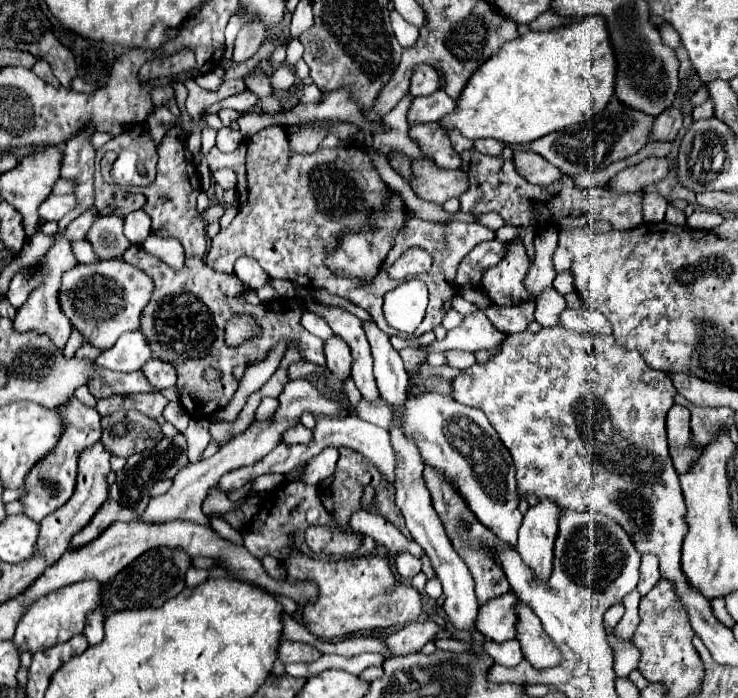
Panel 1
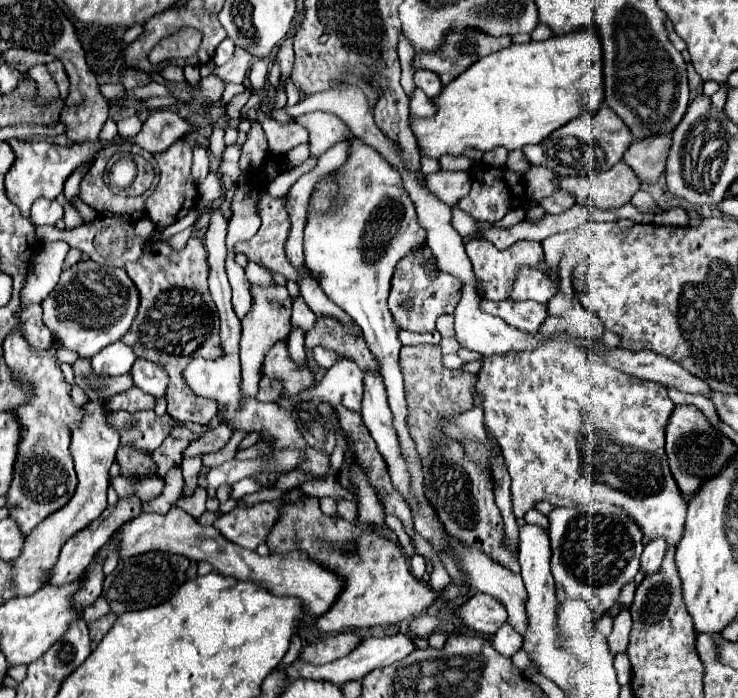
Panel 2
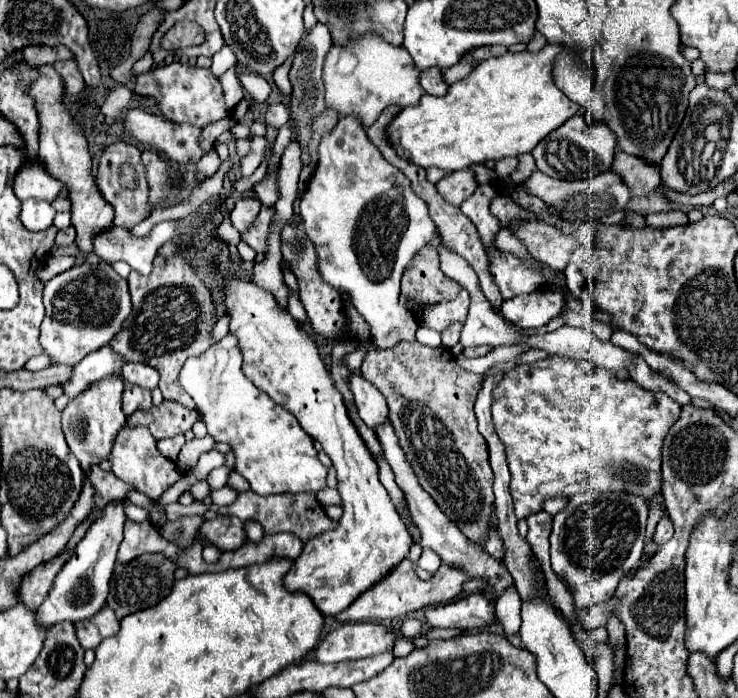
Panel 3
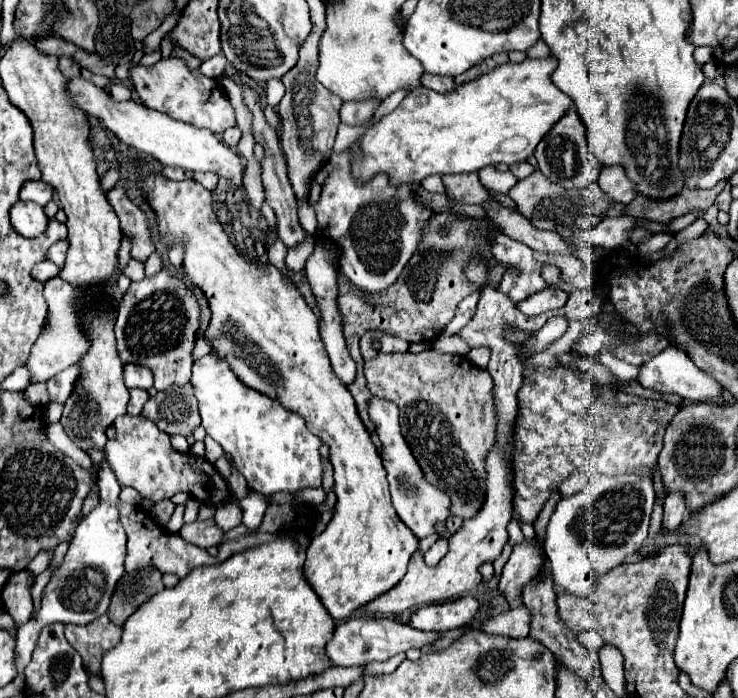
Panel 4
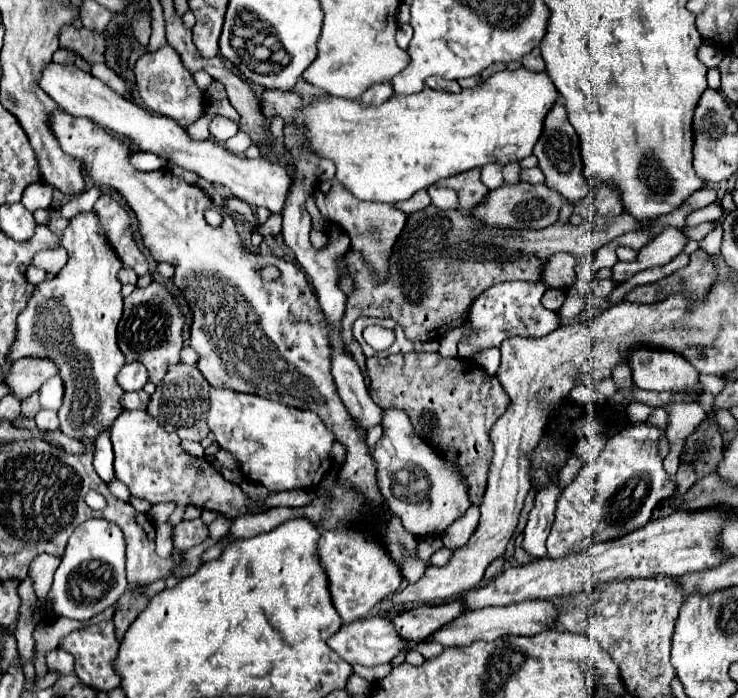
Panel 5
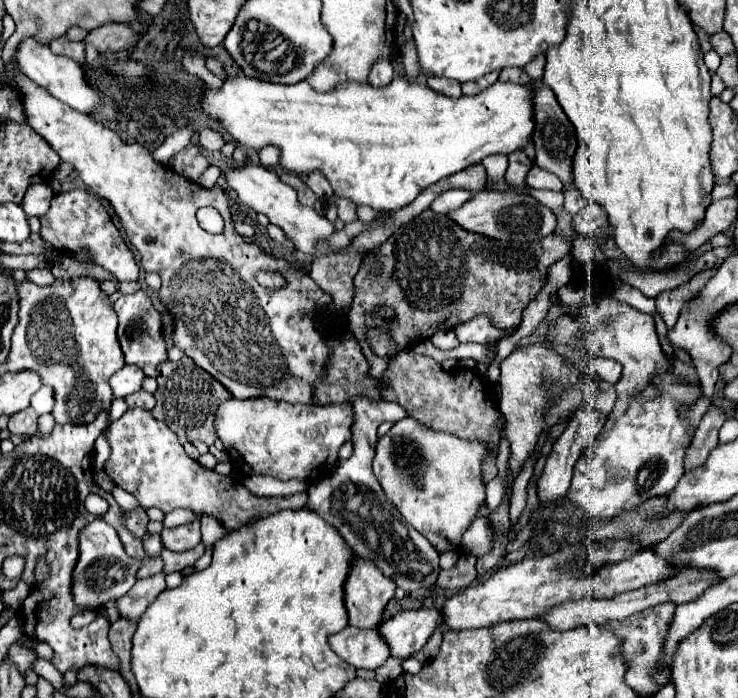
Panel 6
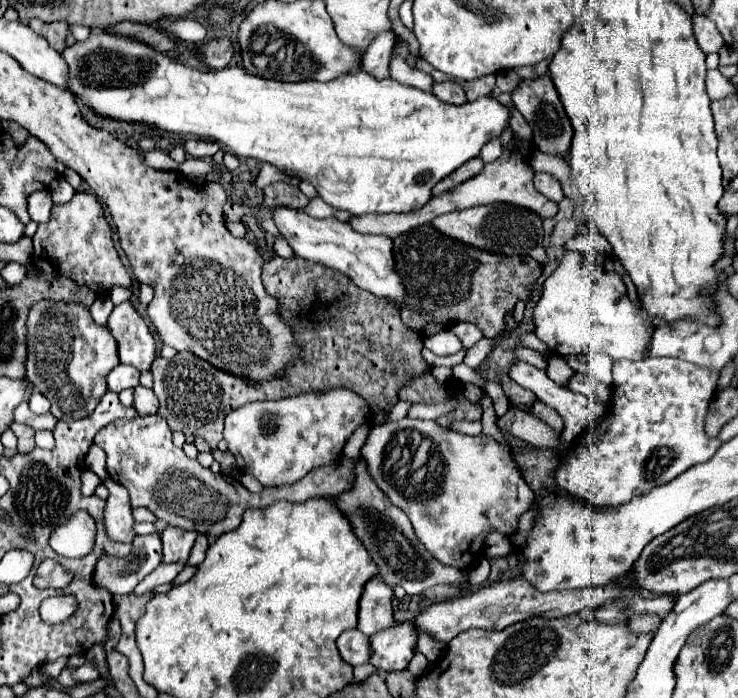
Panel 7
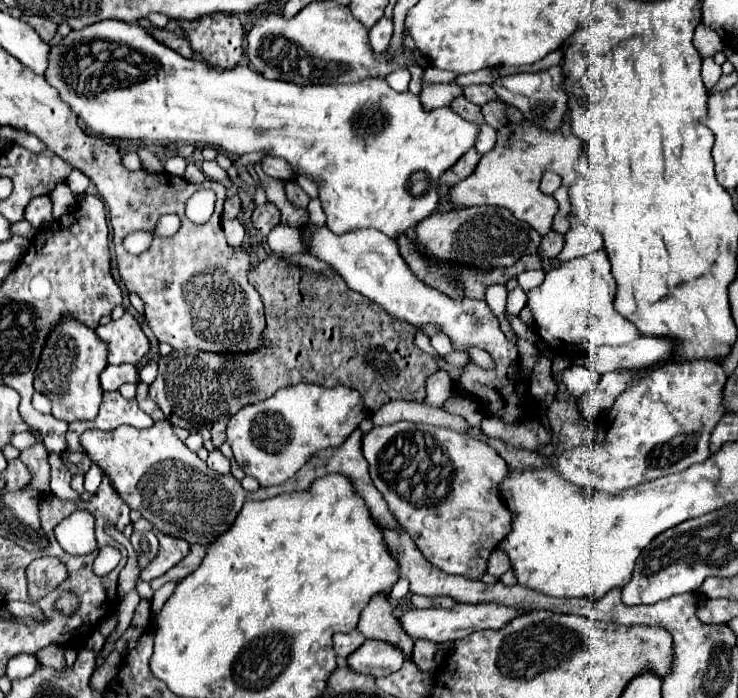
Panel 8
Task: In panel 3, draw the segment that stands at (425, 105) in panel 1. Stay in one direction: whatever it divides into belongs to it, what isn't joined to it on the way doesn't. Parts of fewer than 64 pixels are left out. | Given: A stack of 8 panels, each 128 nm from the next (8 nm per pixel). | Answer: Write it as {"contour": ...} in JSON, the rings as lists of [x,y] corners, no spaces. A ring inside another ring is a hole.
{"contour":[[[368,34],[366,38],[352,40],[346,46],[346,50],[350,50],[358,58],[354,72],[346,76],[336,72],[336,62],[342,52],[342,46],[332,44],[322,74],[324,88],[326,88],[326,104],[328,108],[336,110],[340,116],[354,116],[360,120],[362,128],[370,128],[378,118],[378,114],[392,102],[410,102],[410,106],[414,106],[424,96],[424,90],[418,84],[414,60],[408,56],[404,48],[396,48],[386,40],[382,40],[380,36]]]}

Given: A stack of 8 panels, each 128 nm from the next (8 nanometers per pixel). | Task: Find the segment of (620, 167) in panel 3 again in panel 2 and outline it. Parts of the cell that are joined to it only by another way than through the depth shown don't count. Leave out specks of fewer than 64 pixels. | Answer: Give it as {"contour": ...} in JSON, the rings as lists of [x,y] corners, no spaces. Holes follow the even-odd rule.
{"contour":[[[670,132],[658,134],[654,138],[636,140],[624,154],[624,162],[632,166],[632,170],[640,176],[642,182],[656,182],[658,176],[664,172],[670,144],[672,144]]]}

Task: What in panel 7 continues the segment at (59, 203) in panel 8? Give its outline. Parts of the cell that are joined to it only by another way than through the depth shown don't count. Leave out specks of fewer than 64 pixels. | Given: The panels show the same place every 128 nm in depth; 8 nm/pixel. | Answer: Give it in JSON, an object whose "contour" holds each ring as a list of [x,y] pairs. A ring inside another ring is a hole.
{"contour":[[[58,178],[56,184],[50,186],[50,194],[52,194],[54,202],[68,202],[74,196],[74,192],[76,190],[64,178]]]}

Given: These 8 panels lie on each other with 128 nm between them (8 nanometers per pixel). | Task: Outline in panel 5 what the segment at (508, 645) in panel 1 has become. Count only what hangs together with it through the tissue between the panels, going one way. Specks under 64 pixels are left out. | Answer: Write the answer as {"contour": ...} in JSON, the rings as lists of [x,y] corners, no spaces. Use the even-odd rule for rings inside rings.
{"contour":[[[556,476],[548,484],[548,488],[540,490],[536,496],[536,504],[528,516],[528,524],[524,530],[524,542],[522,550],[532,558],[540,560],[546,558],[546,538],[554,520],[554,510],[556,510],[556,500],[560,496],[560,488],[556,486]]]}

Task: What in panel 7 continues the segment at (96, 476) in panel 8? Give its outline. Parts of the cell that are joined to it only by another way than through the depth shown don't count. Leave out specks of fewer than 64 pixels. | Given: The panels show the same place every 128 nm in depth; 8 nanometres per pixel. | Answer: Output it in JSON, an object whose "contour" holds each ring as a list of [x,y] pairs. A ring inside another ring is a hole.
{"contour":[[[92,446],[90,448],[90,452],[88,452],[88,456],[86,456],[86,466],[92,470],[92,472],[96,472],[102,480],[106,480],[106,454],[104,454],[104,450],[102,448],[98,448],[98,446]]]}

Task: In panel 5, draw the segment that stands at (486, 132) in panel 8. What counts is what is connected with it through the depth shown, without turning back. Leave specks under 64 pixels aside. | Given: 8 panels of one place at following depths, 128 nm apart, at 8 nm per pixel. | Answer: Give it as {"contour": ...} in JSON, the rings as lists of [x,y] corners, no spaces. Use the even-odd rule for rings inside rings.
{"contour":[[[486,164],[482,166],[482,182],[494,190],[500,188],[504,184],[504,176],[502,176],[502,166],[500,164]]]}

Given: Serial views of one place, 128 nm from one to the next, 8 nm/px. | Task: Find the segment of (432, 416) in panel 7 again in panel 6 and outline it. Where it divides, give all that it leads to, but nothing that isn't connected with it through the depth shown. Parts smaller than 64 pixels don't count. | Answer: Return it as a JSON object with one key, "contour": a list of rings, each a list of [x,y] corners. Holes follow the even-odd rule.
{"contour":[[[354,396],[354,422],[352,422],[352,444],[354,454],[348,460],[342,460],[332,476],[312,484],[308,488],[306,510],[316,512],[324,522],[334,526],[344,542],[362,558],[372,560],[388,578],[392,578],[406,592],[430,586],[436,582],[440,566],[438,566],[438,550],[408,526],[396,506],[386,498],[380,488],[376,476],[372,474],[372,458],[376,446],[376,428],[382,422],[396,422],[406,416],[400,404],[370,400],[366,396]]]}

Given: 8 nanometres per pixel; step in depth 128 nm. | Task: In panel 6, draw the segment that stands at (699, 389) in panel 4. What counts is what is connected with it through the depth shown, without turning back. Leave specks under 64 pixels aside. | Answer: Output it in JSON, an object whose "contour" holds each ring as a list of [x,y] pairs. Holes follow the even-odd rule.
{"contour":[[[564,286],[558,290],[558,296],[562,302],[574,304],[578,306],[576,316],[562,316],[554,326],[550,326],[550,338],[556,344],[566,344],[566,346],[584,346],[588,352],[592,354],[602,354],[606,358],[614,358],[616,362],[620,362],[624,366],[622,370],[622,378],[616,384],[616,404],[614,410],[608,414],[608,422],[604,426],[604,430],[598,434],[596,440],[606,438],[606,432],[610,428],[614,428],[618,417],[622,416],[628,410],[628,400],[630,396],[640,390],[644,390],[656,376],[672,370],[672,360],[664,354],[660,342],[658,342],[658,334],[656,334],[656,326],[654,326],[654,318],[628,306],[628,304],[620,304],[608,298],[608,294],[604,292],[596,292],[592,288],[578,288],[578,286]]]}

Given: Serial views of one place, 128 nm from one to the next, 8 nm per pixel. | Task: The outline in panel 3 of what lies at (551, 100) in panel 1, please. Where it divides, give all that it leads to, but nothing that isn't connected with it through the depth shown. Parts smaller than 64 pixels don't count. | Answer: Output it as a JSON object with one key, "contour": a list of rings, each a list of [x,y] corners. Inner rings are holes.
{"contour":[[[546,44],[538,52],[522,50],[522,52],[506,52],[498,58],[482,60],[470,76],[450,84],[446,96],[428,96],[424,94],[418,106],[404,108],[388,128],[390,142],[394,144],[396,152],[412,160],[422,168],[442,168],[446,172],[462,170],[470,164],[484,164],[486,160],[498,160],[504,156],[518,156],[532,152],[534,146],[548,136],[552,130],[560,128],[568,118],[580,112],[576,106],[556,84],[552,78],[554,60],[562,52],[562,46]]]}

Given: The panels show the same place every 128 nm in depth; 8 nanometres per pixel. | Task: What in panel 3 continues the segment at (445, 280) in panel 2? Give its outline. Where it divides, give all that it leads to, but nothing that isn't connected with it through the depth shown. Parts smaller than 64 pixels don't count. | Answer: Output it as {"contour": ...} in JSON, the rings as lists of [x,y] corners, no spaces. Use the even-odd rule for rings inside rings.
{"contour":[[[464,290],[458,292],[454,300],[438,302],[438,304],[422,304],[416,314],[416,322],[420,328],[430,328],[442,332],[450,322],[464,322],[468,310],[468,294]]]}

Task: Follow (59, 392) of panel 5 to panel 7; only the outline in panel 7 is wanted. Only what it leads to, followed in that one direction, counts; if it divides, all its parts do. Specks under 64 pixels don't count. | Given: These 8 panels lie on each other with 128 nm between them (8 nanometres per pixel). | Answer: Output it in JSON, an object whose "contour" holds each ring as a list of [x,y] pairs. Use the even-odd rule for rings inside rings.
{"contour":[[[34,392],[32,398],[30,398],[30,410],[34,414],[46,414],[50,410],[50,404],[48,404],[48,400],[40,392]]]}

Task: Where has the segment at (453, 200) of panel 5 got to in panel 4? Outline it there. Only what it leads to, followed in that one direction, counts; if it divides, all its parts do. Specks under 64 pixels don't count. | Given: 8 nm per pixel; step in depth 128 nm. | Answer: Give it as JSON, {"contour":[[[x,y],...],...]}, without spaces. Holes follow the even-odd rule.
{"contour":[[[428,176],[422,180],[422,186],[428,190],[428,192],[438,192],[438,194],[444,194],[444,184],[442,184],[442,176]]]}

